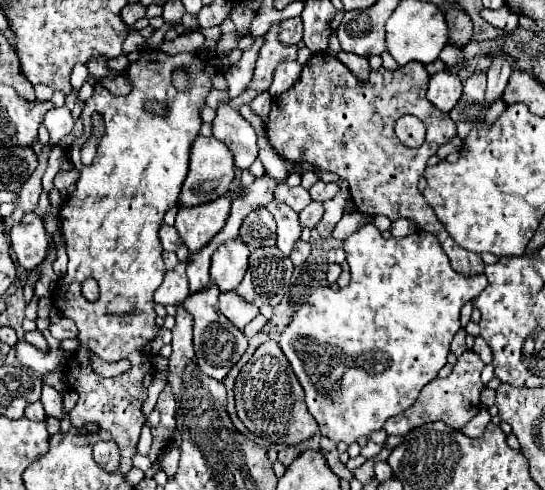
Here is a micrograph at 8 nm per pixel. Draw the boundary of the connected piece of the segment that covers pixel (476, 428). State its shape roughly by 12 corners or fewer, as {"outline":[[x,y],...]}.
{"outline":[[486,408],[459,429],[471,438],[484,433],[492,416]]}

